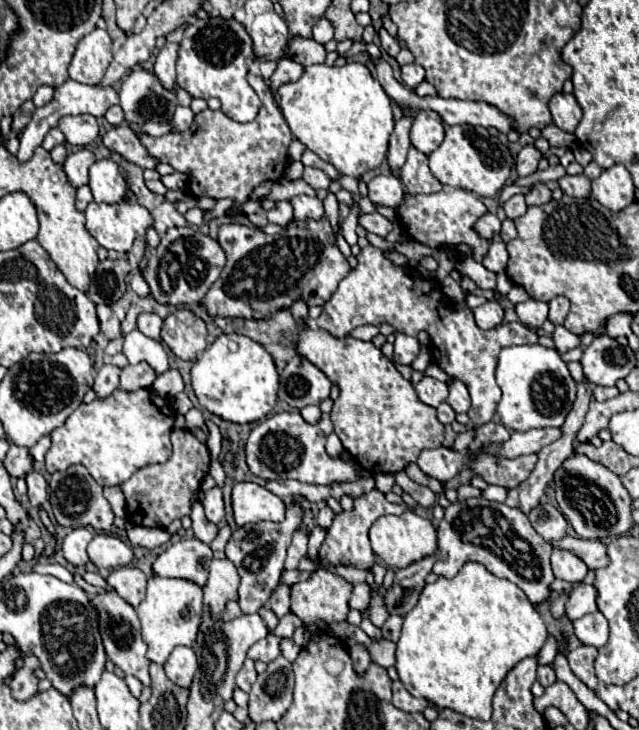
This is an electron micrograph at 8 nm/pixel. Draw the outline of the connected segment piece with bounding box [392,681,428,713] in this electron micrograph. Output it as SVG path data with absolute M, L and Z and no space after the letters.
M394 681L394 685L392 685L392 695L394 695L394 699L392 699L394 707L398 707L398 709L402 709L402 711L406 711L406 713L424 711L424 709L428 707L428 701L426 701L424 697L414 697L414 695L410 695L400 681Z

